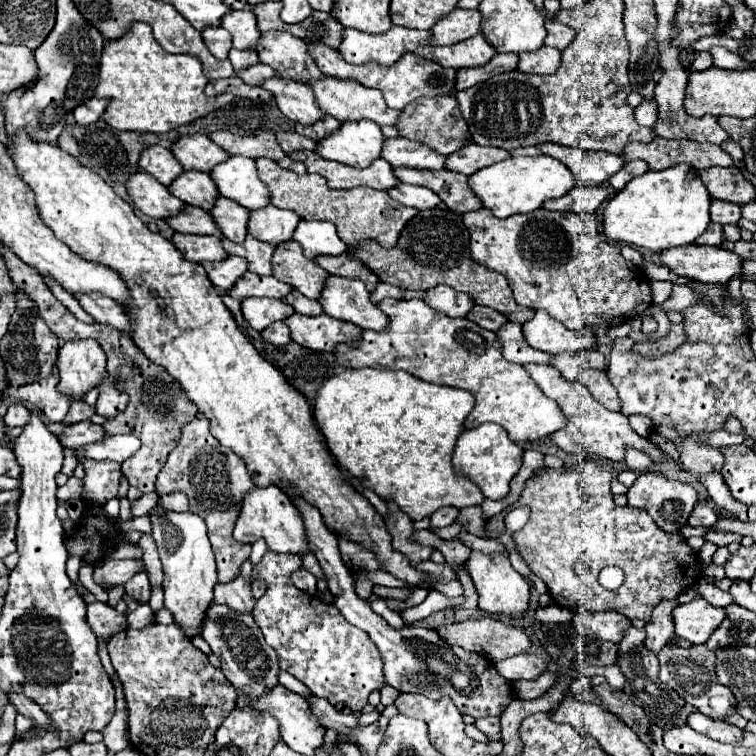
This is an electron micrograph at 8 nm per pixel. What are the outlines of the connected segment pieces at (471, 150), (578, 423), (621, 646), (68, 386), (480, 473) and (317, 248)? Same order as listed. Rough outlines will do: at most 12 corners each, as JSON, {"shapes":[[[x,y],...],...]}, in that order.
{"shapes":[[[468,143],[448,155],[446,167],[462,175],[510,157],[506,149]],[[524,365],[564,411],[552,435],[566,453],[624,461],[634,447],[666,459],[622,413],[598,405],[586,385],[552,365]],[[630,627],[618,651],[634,651],[642,645],[646,633],[642,629]],[[96,339],[60,347],[58,389],[82,399],[106,373]],[[500,425],[460,435],[452,463],[488,499],[502,499],[522,447]],[[300,221],[304,255],[342,255],[348,245],[328,221]]]}

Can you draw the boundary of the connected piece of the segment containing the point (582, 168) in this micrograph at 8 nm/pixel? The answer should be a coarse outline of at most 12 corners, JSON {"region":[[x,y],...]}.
{"region":[[544,145],[578,185],[606,183],[626,165],[606,151]]}

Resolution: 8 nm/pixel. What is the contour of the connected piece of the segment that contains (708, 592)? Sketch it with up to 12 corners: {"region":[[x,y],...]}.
{"region":[[696,583],[696,591],[714,607],[734,603],[728,591],[716,585]]}

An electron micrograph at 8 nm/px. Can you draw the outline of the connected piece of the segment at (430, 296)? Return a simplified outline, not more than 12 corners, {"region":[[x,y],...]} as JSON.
{"region":[[450,285],[426,291],[430,307],[448,317],[466,317],[474,307],[468,293]]}

